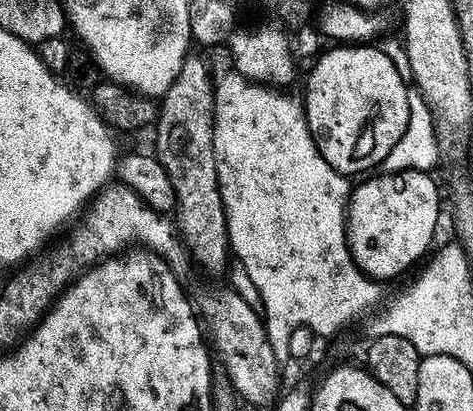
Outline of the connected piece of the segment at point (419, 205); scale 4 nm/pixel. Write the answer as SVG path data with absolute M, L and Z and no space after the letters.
M417 168L399 174L371 177L355 189L348 203L348 245L350 257L367 276L386 284L389 278L398 278L409 266L431 253L438 217L444 214L444 198L438 195L438 186Z

